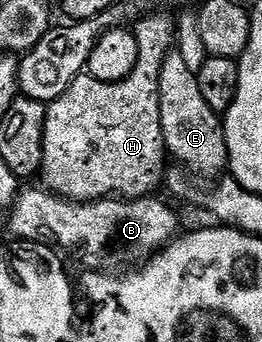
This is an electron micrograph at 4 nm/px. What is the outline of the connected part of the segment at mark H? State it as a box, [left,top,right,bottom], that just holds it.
[40,16,177,200]

